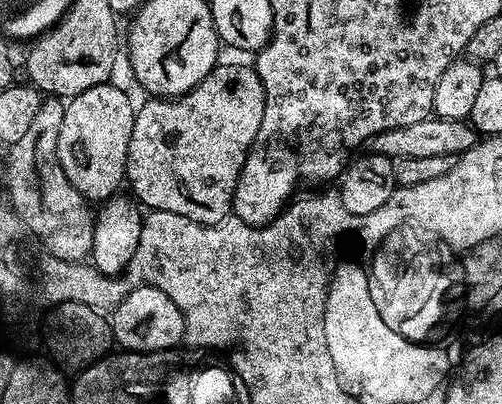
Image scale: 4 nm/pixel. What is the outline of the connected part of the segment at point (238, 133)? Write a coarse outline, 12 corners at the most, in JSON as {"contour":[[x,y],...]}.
{"contour":[[253,65],[137,107],[128,182],[217,226],[262,132]]}

